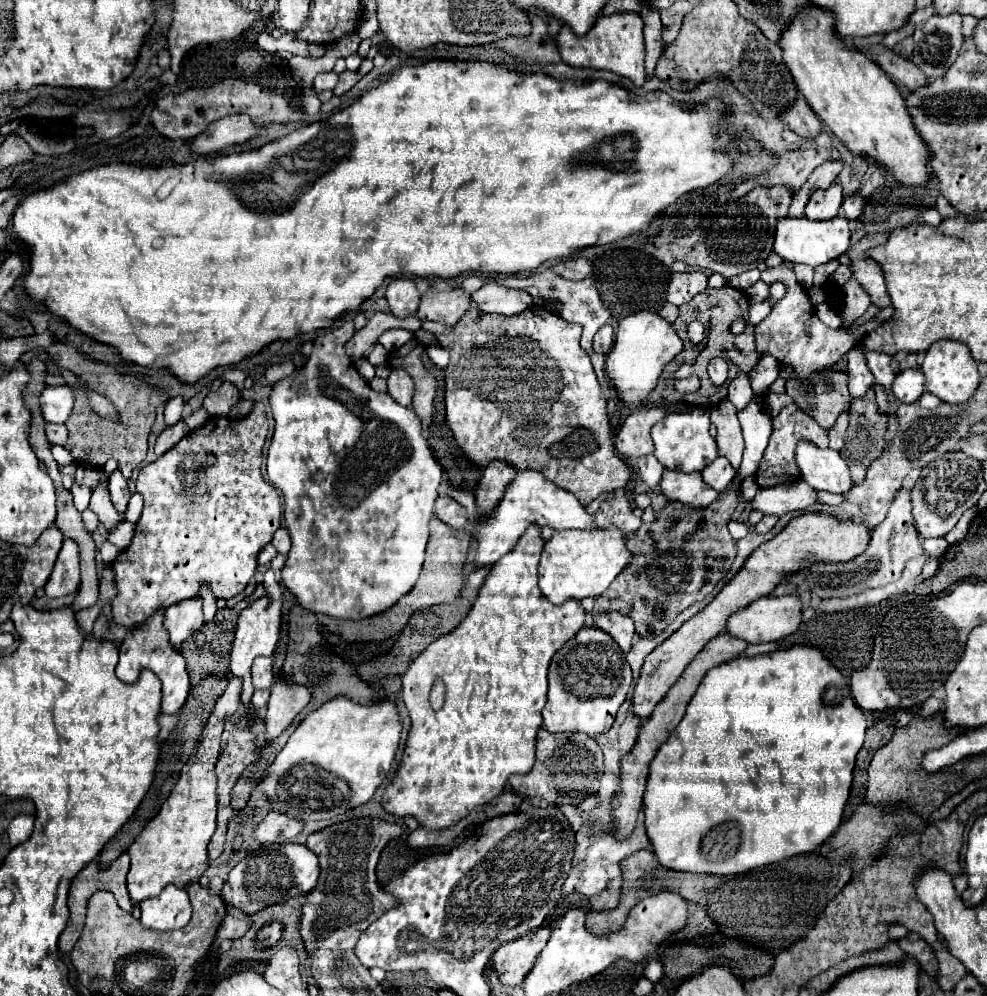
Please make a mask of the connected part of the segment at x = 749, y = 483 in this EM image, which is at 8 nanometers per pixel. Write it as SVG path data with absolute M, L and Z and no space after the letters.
M755 475L746 477L742 483L742 495L747 502L751 502L758 490Z

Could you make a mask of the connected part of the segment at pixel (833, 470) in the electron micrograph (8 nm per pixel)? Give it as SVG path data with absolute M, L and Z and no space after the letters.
M799 440L795 462L801 478L815 490L845 494L853 486L845 460L831 448L819 448L809 440Z

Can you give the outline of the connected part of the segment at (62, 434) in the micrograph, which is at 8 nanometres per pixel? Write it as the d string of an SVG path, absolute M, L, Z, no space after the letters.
M47 424L47 438L51 440L51 444L65 444L67 428L61 424Z

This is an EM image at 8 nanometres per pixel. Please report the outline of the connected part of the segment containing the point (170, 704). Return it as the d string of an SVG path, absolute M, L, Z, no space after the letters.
M163 612L143 628L143 632L129 634L121 648L119 648L119 664L117 664L117 676L119 680L133 684L139 680L139 674L143 670L151 670L163 684L163 702L161 702L161 714L175 714L181 710L181 706L187 700L189 694L189 676L185 670L185 660L179 654L177 648L171 648L167 640L167 632L163 632Z

